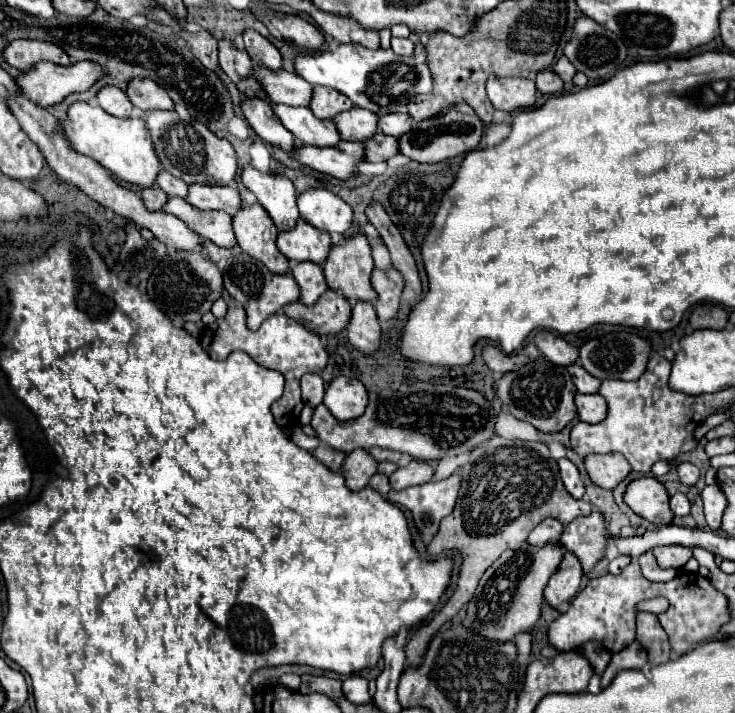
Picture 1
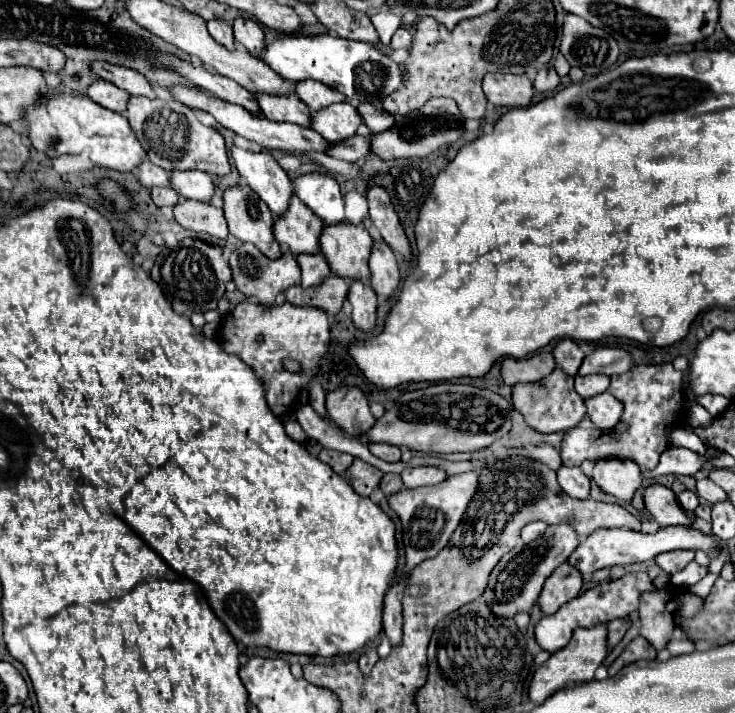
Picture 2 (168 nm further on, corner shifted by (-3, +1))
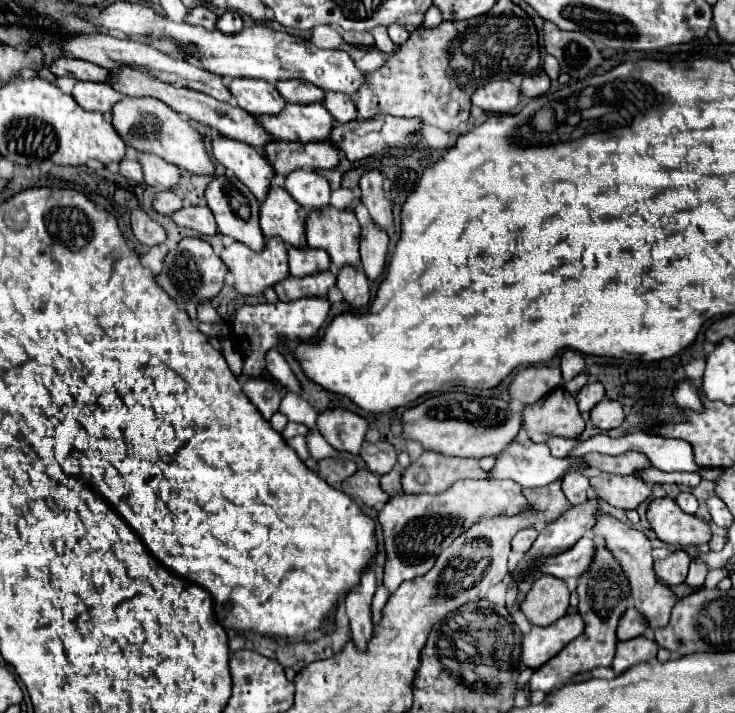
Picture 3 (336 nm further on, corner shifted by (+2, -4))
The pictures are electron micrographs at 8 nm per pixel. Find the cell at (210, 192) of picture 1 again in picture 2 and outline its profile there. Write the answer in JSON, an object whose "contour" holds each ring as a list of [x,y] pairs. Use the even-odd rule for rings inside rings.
{"contour":[[[171,171],[169,177],[171,187],[187,199],[207,203],[213,197],[213,179],[203,171]]]}

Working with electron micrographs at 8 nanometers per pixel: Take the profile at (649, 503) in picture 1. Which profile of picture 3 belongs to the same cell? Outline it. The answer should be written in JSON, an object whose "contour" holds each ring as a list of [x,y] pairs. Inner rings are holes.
{"contour":[[[654,498],[646,516],[658,540],[666,544],[688,546],[710,540],[710,526],[696,516],[684,514],[672,498]]]}

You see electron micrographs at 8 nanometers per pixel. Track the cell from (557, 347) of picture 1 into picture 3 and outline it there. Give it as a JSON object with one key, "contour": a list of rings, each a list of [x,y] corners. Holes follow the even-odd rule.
{"contour":[[[566,350],[560,358],[560,370],[562,370],[564,382],[572,380],[578,372],[584,370],[584,356],[576,350]]]}

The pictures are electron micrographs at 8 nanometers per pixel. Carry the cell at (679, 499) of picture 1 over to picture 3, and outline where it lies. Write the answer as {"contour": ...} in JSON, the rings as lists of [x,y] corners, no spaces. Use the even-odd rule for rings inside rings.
{"contour":[[[680,492],[678,498],[676,498],[676,504],[680,506],[682,512],[686,514],[694,514],[698,510],[698,500],[690,494],[690,492]]]}

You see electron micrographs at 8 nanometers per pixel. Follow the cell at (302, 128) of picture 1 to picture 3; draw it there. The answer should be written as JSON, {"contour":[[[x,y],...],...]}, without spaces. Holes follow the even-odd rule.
{"contour":[[[232,80],[228,88],[238,106],[252,116],[274,116],[286,106],[286,100],[282,100],[276,86],[266,84],[266,80]]]}

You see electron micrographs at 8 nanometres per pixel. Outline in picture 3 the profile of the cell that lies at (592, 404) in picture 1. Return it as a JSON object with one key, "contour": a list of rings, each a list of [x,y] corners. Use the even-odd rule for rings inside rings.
{"contour":[[[606,398],[590,410],[590,422],[600,430],[618,428],[624,422],[624,408],[620,402]]]}

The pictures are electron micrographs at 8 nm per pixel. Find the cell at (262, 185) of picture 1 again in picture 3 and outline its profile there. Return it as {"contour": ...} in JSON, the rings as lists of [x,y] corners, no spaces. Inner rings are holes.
{"contour":[[[218,138],[218,140],[212,140],[212,152],[214,152],[214,158],[224,168],[232,170],[236,174],[236,178],[258,200],[266,200],[266,196],[272,188],[274,168],[262,154],[258,154],[258,150],[254,150],[250,144],[238,142],[238,140]]]}

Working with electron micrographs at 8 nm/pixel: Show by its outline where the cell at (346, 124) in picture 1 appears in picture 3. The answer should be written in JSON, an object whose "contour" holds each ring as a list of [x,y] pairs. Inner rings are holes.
{"contour":[[[286,104],[286,108],[276,116],[258,116],[258,122],[276,140],[288,142],[324,142],[330,138],[334,128],[334,118],[326,112],[324,104]]]}

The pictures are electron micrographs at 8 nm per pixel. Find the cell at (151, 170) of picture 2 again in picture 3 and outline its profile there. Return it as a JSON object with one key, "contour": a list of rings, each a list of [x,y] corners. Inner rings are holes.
{"contour":[[[128,156],[128,158],[124,158],[124,160],[120,162],[120,174],[122,174],[124,178],[132,180],[132,182],[138,182],[138,184],[144,182],[142,164],[138,164],[138,160],[132,158],[132,156]]]}

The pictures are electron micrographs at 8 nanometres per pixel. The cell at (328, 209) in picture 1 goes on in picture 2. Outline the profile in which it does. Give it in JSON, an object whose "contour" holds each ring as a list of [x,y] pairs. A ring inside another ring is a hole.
{"contour":[[[307,173],[295,179],[297,197],[319,215],[327,225],[341,223],[345,219],[343,195],[339,183],[325,173]]]}

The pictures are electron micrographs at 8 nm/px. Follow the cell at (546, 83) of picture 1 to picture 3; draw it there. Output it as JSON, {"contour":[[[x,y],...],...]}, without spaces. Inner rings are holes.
{"contour":[[[544,70],[536,72],[536,74],[528,74],[524,76],[524,82],[522,82],[522,94],[526,98],[536,98],[536,96],[542,96],[546,94],[550,88],[550,78]]]}

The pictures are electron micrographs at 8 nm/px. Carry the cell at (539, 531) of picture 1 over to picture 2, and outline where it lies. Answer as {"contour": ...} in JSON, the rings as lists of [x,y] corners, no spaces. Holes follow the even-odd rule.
{"contour":[[[543,521],[527,523],[527,525],[521,529],[521,539],[523,539],[523,543],[531,543],[531,541],[535,541],[539,535],[543,535],[545,529],[547,529],[547,525],[545,525]]]}

